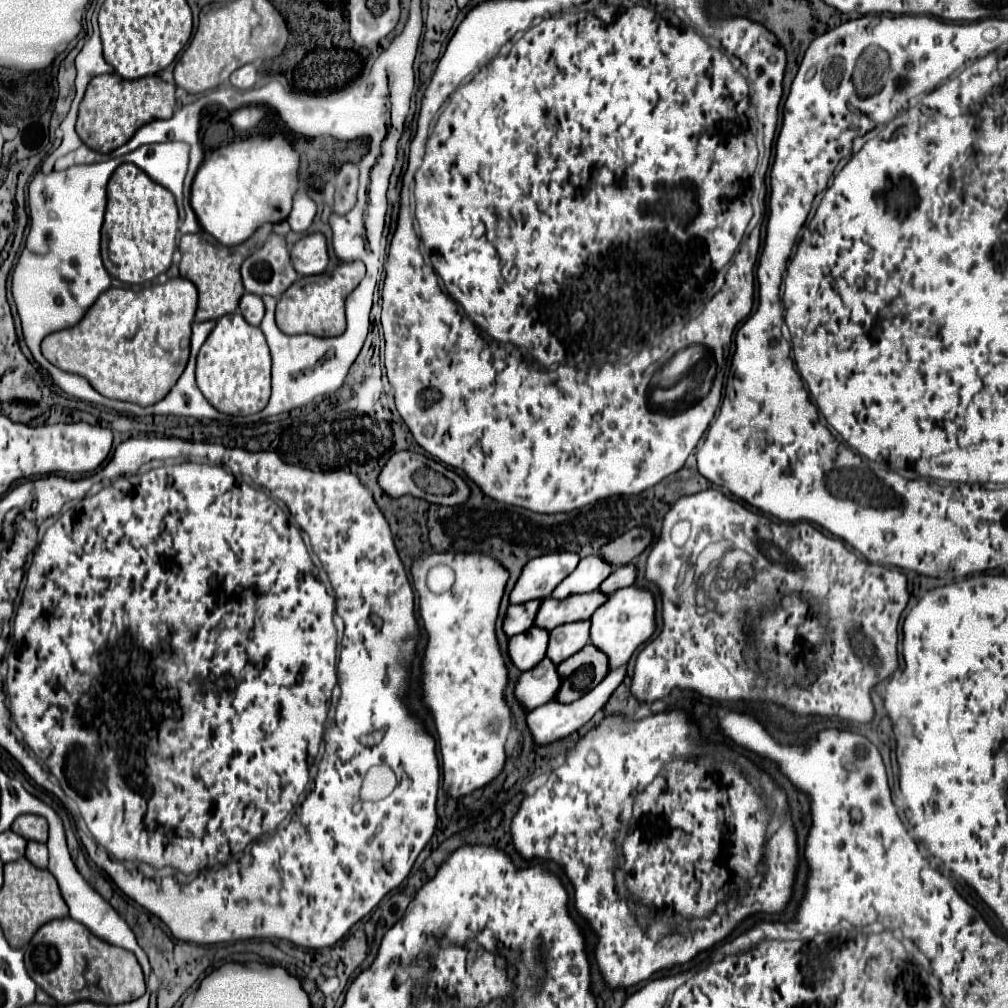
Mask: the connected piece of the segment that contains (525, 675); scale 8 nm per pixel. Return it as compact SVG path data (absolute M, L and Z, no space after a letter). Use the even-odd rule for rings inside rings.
M543 658L531 670L521 672L521 676L515 682L513 696L525 710L535 710L537 706L551 702L557 690L559 690L557 666L549 658Z

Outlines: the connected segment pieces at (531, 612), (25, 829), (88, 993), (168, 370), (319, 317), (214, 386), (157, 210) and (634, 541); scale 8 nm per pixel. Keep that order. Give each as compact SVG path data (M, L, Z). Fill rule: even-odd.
M529 600L529 602L519 604L519 606L509 606L507 614L503 618L503 632L511 638L519 632L529 630L533 626L539 604L541 604L541 600Z
M23 814L23 816L15 818L11 830L27 840L37 840L37 842L47 840L47 822L45 822L45 818L35 816L35 814Z
M71 918L43 924L23 950L27 972L35 984L59 1004L73 1004L79 1000L91 1000L97 1004L123 1004L145 994L143 970L133 952L93 936L89 928Z
M181 276L169 278L165 284L145 286L139 292L109 288L95 300L81 322L49 334L41 342L41 350L57 368L87 378L99 394L151 406L167 396L185 370L195 308L197 288Z
M361 260L337 266L333 272L315 276L303 276L287 294L277 302L275 320L285 334L315 334L315 336L339 336L345 332L345 298L357 288L365 276L365 264Z
M239 312L219 318L217 326L209 334L197 356L197 386L211 402L211 406L215 406L219 412L249 416L263 410L271 396L271 356L261 328L247 324Z
M121 164L107 184L107 198L109 202L101 230L101 254L107 272L127 285L144 285L152 282L155 276L167 272L167 268L171 266L171 256L177 248L179 214L173 194L157 182L151 182L151 178L147 178L147 174L143 174L143 170L139 170L135 164Z
M633 528L599 550L599 556L611 566L625 566L633 562L651 542L651 532L647 528Z

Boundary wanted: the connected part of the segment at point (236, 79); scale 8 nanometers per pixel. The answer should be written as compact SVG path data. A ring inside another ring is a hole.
M245 64L245 66L241 66L239 70L235 70L231 74L229 82L231 82L231 86L235 86L239 90L247 90L247 88L251 88L255 84L255 76L257 76L255 66L253 64Z

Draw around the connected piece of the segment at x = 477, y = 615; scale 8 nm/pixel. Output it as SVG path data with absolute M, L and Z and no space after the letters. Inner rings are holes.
M423 554L413 564L413 586L419 592L419 616L423 630L427 634L423 692L427 698L427 706L433 712L439 736L443 788L455 798L471 794L473 790L489 784L491 778L495 778L501 772L505 762L505 740L511 728L511 714L503 700L503 688L507 684L507 668L495 638L495 620L507 578L509 578L507 570L497 560L481 554L431 554L431 556ZM437 564L447 564L455 572L453 586L443 594L431 592L425 582L427 572Z

